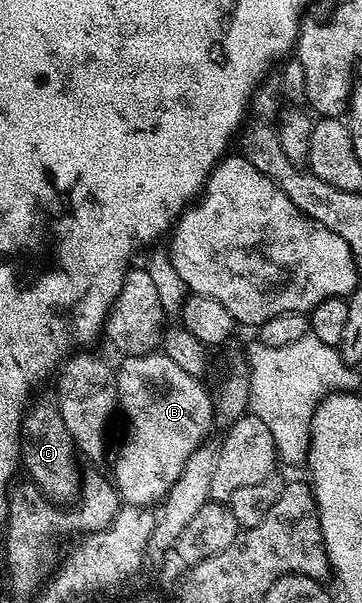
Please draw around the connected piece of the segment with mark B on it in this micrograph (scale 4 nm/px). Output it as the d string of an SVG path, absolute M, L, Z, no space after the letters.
M161 351L152 353L140 353L137 355L130 355L122 359L123 363L119 369L116 369L116 384L118 387L118 397L121 412L124 411L128 425L126 427L126 435L116 461L116 475L114 474L115 484L118 486L118 491L123 497L123 500L132 507L149 508L159 504L170 492L172 483L179 478L180 472L184 469L184 464L188 461L188 456L192 455L192 451L199 448L203 442L207 440L206 437L212 430L214 425L214 399L209 388L202 386L203 382L197 377L188 375L188 371L184 371L181 367L176 367L176 363L172 363L172 359L168 359L168 355Z

